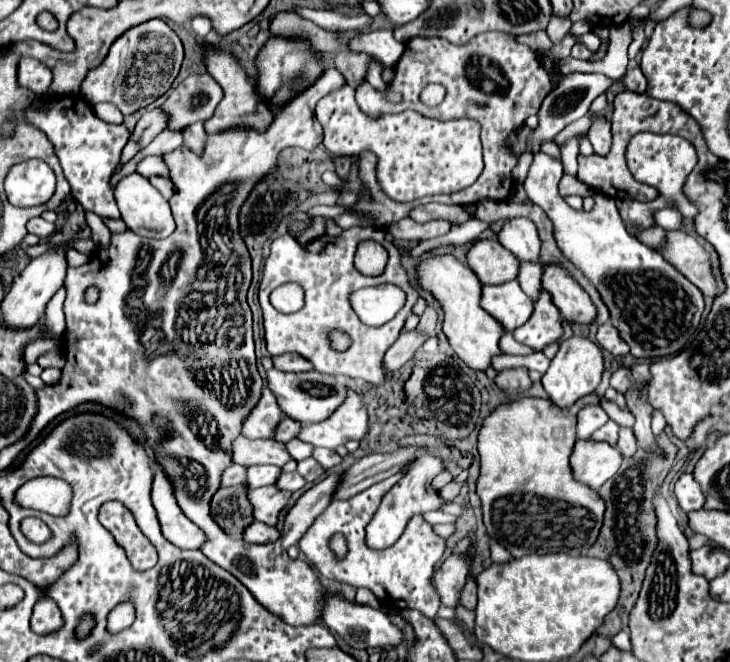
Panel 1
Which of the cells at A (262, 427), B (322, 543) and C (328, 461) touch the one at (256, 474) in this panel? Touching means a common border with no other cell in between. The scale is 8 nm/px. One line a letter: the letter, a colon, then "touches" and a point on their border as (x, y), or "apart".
A: apart
B: apart
C: apart

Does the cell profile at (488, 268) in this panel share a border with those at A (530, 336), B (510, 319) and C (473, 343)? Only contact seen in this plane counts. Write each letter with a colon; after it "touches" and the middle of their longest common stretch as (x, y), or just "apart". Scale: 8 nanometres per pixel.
A: apart
B: touches (500, 283)
C: touches (473, 272)

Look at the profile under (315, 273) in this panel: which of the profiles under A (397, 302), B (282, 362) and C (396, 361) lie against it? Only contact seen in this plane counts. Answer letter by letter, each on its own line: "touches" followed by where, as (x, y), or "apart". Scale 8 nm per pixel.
A: touches (373, 286)
B: touches (299, 355)
C: touches (385, 354)

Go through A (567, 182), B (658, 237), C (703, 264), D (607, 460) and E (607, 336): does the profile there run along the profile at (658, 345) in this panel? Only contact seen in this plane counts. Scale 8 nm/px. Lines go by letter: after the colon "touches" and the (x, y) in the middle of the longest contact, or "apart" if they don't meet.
A: touches (557, 186)
B: touches (643, 243)
C: touches (681, 273)
D: apart
E: touches (621, 336)

